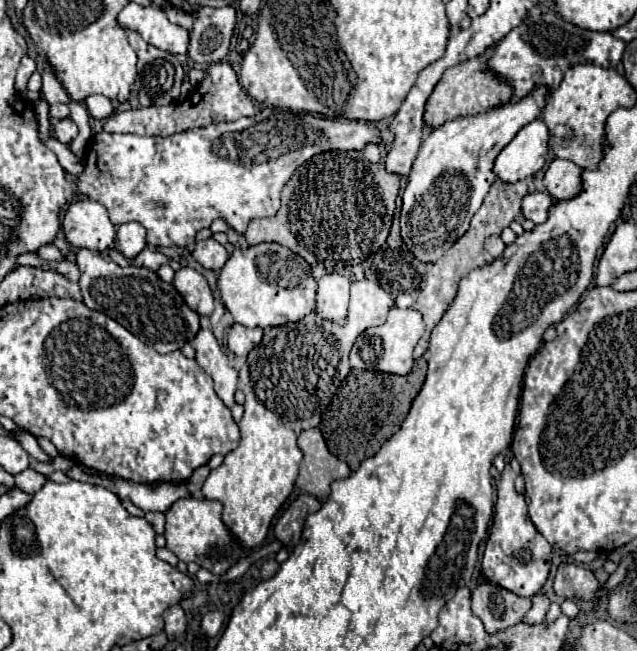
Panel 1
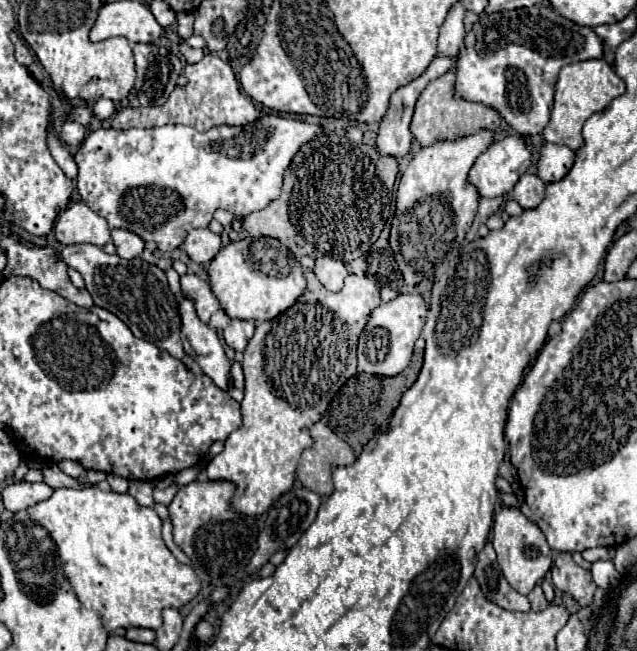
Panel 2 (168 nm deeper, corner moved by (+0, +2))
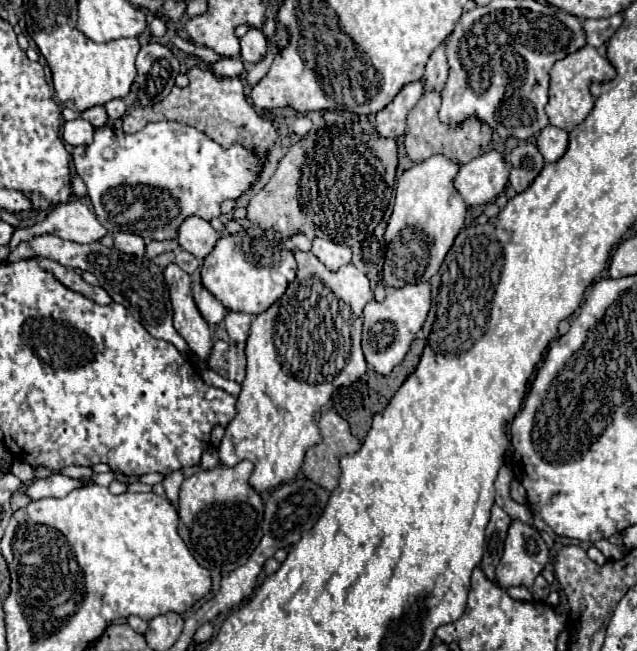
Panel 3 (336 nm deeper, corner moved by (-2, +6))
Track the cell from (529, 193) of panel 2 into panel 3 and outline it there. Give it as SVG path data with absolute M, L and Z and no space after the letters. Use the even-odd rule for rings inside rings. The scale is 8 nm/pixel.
M523 142L505 156L505 164L509 164L509 168L511 168L509 186L515 192L523 192L535 180L535 176L541 172L545 160L535 144Z

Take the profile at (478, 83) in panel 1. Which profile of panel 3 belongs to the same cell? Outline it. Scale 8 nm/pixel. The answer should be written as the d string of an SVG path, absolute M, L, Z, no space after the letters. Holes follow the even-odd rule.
M425 92L421 96L421 100L415 104L415 108L411 110L411 114L407 118L407 132L405 132L405 150L407 150L409 160L423 162L435 154L443 154L449 160L455 160L459 164L467 164L475 156L485 154L489 150L493 130L475 118L465 120L461 124L461 130L451 130L449 126L441 124L437 118L439 104L441 104L441 96L437 92Z

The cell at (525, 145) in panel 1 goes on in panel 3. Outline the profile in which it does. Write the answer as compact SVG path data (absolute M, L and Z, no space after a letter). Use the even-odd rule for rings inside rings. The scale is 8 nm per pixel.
M491 150L467 164L463 164L453 180L455 190L463 196L467 208L477 208L493 202L497 194L505 190L509 182L509 172L503 154Z

